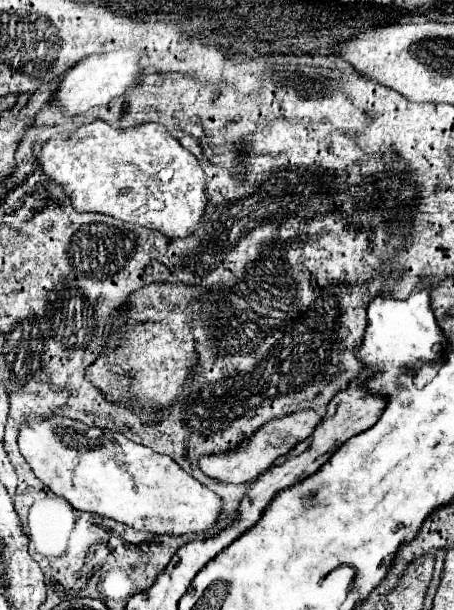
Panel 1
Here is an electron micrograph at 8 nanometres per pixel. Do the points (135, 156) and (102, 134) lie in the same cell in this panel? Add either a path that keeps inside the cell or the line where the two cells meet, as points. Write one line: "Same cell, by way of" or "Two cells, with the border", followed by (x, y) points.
Same cell, by way of (117, 139)

